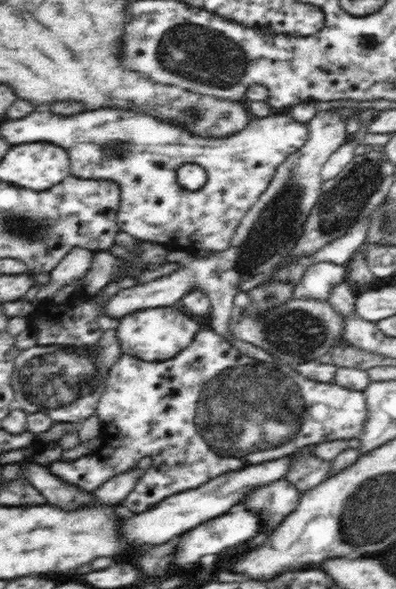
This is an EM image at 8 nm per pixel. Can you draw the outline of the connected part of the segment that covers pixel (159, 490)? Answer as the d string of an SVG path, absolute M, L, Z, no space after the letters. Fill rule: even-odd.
M212 327L199 330L194 336L193 342L170 359L150 362L150 360L142 360L128 354L123 354L107 373L106 387L103 389L98 401L98 408L95 410L101 421L101 429L98 436L103 441L102 446L88 455L81 456L72 461L53 461L48 465L48 468L49 472L58 477L60 481L66 481L70 485L76 485L80 491L90 493L96 487L100 487L104 481L108 481L108 479L114 477L114 475L132 469L140 460L152 458L153 466L148 467L144 471L144 475L140 475L138 483L133 487L134 491L126 499L126 505L128 505L130 511L146 511L146 509L150 509L152 505L160 503L162 499L166 499L170 495L180 493L181 491L190 491L190 489L194 489L195 487L202 487L202 484L222 475L224 471L232 471L232 469L239 470L240 467L244 467L248 463L266 463L266 459L280 459L284 455L294 454L294 451L298 452L309 445L316 445L332 440L350 440L353 437L356 438L363 430L365 419L367 418L368 408L366 408L366 400L363 392L351 390L334 382L322 383L316 380L310 380L290 366L276 365L272 362L260 362L254 359L252 355L244 355L238 350L238 345L234 345L232 341L228 341L228 339L218 334L218 332L214 332Z

